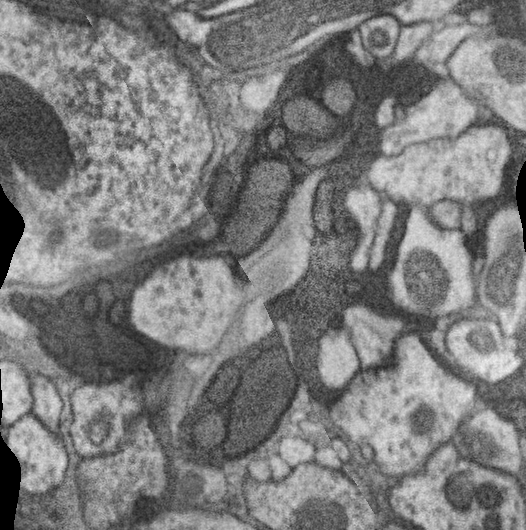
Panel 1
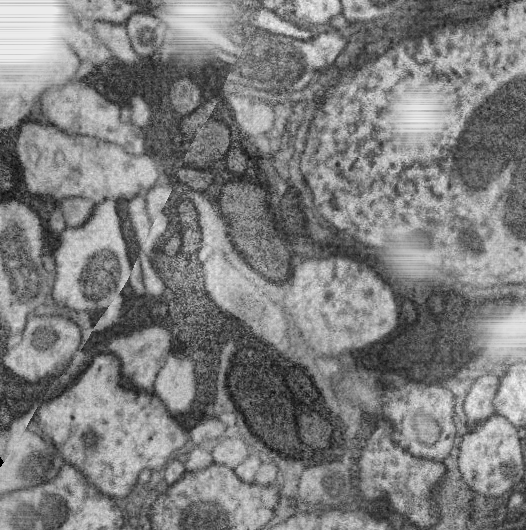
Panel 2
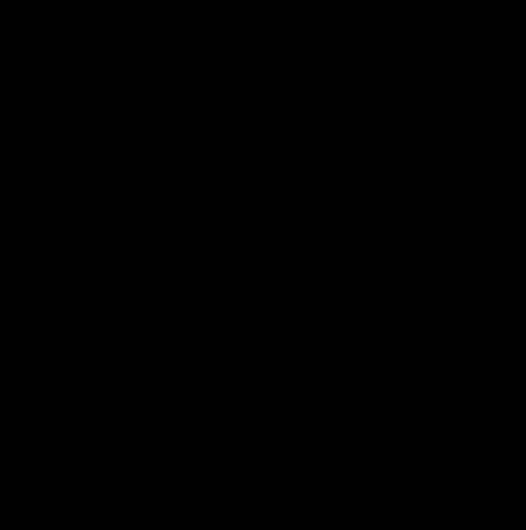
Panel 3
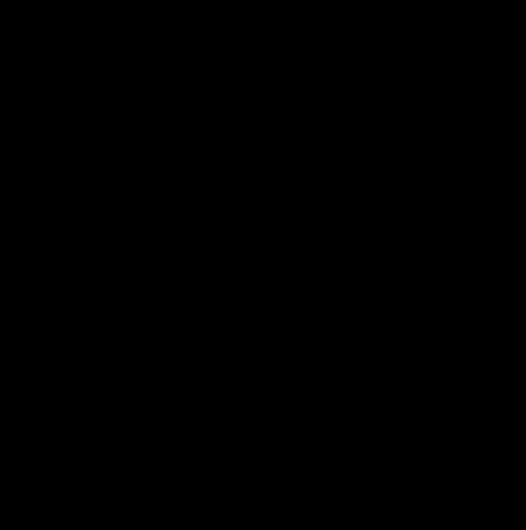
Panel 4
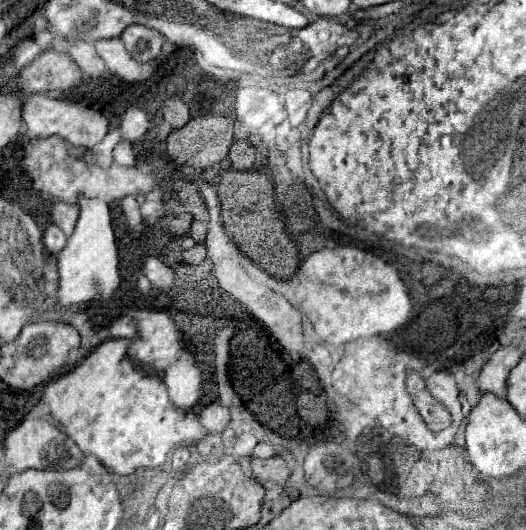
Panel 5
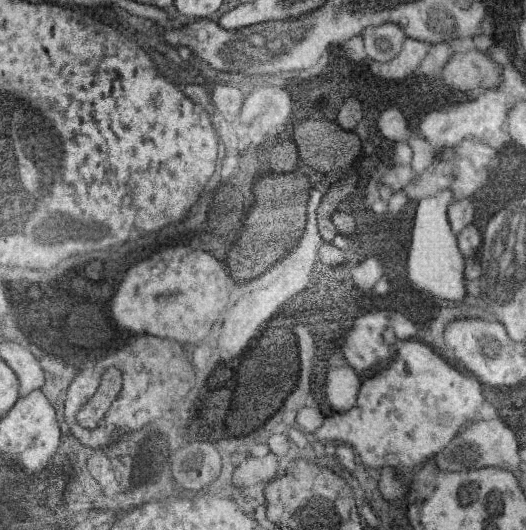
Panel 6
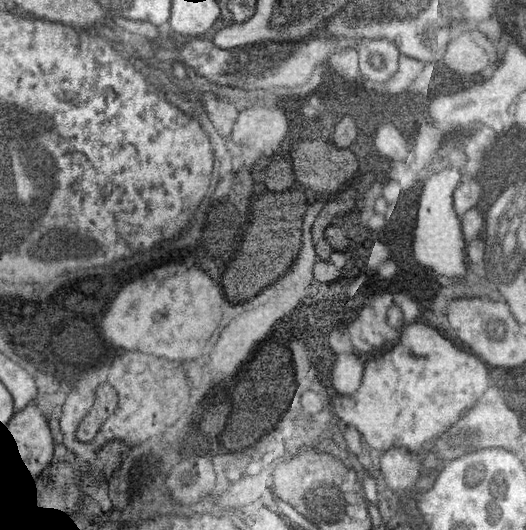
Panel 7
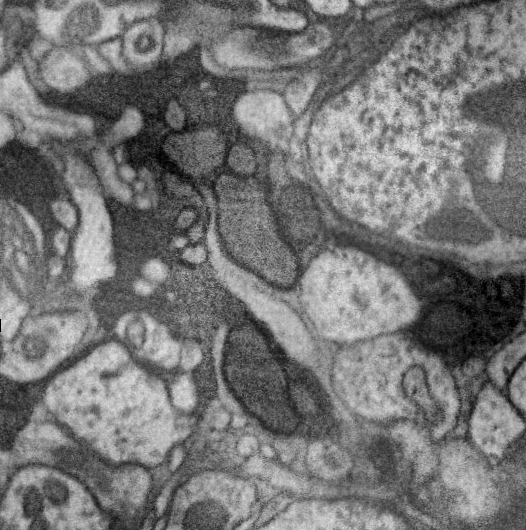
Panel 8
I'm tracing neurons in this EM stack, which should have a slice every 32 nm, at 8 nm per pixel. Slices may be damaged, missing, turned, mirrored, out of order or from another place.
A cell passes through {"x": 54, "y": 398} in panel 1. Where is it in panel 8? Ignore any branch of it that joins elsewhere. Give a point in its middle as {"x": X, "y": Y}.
{"x": 499, "y": 367}

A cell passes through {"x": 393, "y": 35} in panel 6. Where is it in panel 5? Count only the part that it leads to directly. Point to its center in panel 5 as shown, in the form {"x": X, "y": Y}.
{"x": 141, "y": 43}

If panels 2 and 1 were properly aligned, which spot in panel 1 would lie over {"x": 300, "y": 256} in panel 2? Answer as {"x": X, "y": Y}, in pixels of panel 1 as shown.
{"x": 225, "y": 254}

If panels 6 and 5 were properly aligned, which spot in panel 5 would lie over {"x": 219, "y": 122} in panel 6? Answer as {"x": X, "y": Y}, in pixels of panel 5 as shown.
{"x": 306, "y": 122}

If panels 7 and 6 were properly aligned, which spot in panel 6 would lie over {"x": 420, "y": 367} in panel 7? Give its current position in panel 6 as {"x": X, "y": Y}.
{"x": 415, "y": 384}

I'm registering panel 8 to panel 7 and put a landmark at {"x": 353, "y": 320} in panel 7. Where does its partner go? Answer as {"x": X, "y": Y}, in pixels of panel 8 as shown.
{"x": 177, "y": 337}

